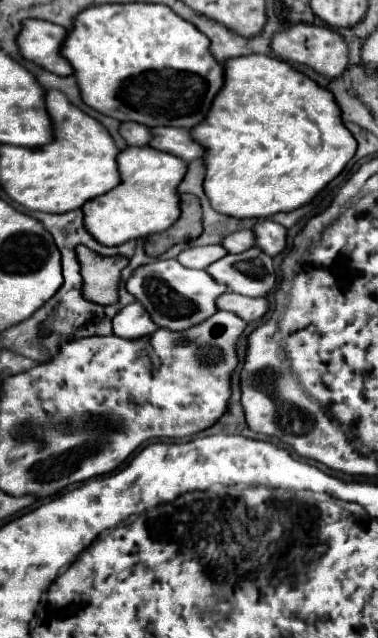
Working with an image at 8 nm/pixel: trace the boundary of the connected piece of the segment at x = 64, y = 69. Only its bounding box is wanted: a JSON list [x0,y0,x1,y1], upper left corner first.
[18,19,74,77]

